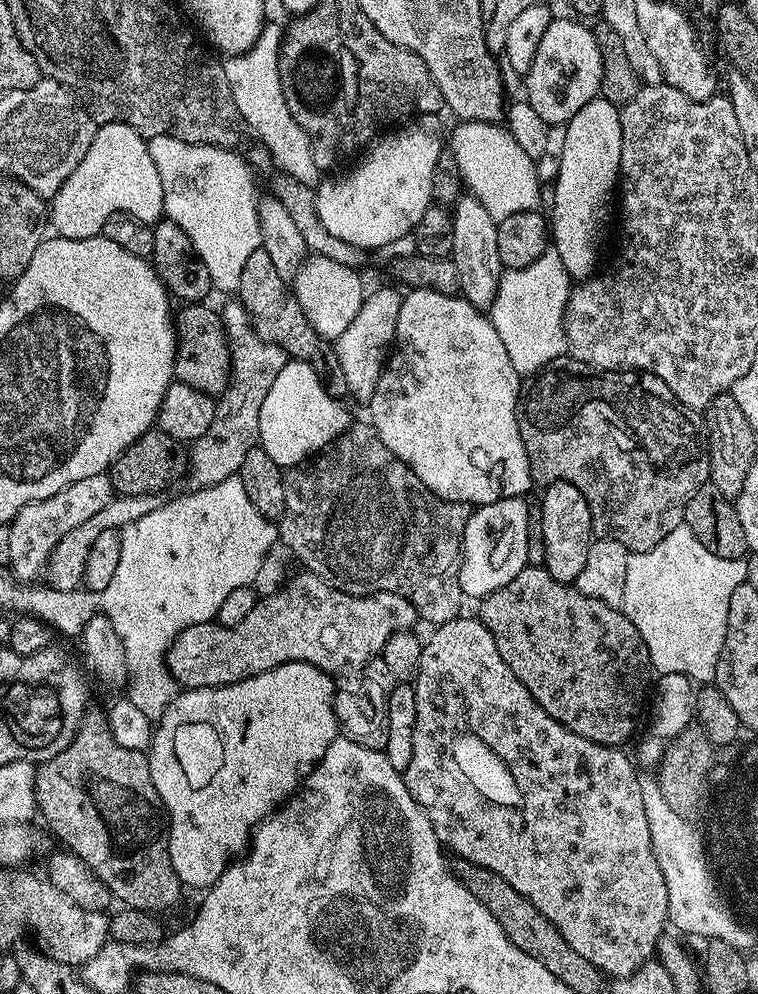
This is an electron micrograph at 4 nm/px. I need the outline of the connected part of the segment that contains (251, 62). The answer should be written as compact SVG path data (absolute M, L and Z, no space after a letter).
M272 22L265 23L260 32L258 42L249 52L241 56L230 56L223 63L226 78L234 95L235 105L242 114L245 125L253 135L264 143L272 153L273 161L280 164L281 173L293 176L298 182L309 186L319 185L322 179L322 170L314 162L314 154L310 150L310 138L294 122L290 110L282 94L280 81L280 45L282 43L282 28Z

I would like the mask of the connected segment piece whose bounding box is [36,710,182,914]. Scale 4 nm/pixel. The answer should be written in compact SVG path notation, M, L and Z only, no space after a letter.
M89 711L70 746L37 767L36 807L53 834L64 840L63 847L82 858L121 905L161 914L179 902L182 885L170 862L168 812L154 786L154 778L150 778L148 757L144 752L118 746L103 711Z

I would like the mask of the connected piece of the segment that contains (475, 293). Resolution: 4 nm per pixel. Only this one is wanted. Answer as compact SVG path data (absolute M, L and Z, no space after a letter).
M473 194L461 195L450 211L454 222L454 246L450 259L454 266L458 266L460 292L474 307L481 310L491 309L501 275L505 271L498 254L498 221L490 216L489 211Z

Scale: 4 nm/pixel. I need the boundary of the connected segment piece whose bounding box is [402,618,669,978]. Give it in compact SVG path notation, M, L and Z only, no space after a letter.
M457 618L439 625L429 640L423 641L424 649L420 659L420 672L416 675L416 721L414 722L414 754L410 754L410 766L402 773L406 786L426 810L426 818L434 826L434 834L438 834L441 845L453 857L469 860L471 864L498 874L498 878L506 878L522 898L526 898L551 924L570 942L574 954L586 958L599 972L608 978L632 976L643 964L657 955L657 944L665 935L668 919L668 895L666 894L666 878L662 878L662 870L658 866L658 858L652 849L650 838L650 822L646 822L646 806L642 806L641 777L636 776L637 765L616 746L595 744L578 734L574 734L566 726L562 726L522 686L522 682L506 666L502 654L498 654L498 646L494 646L494 638L490 630L478 618L464 620Z

